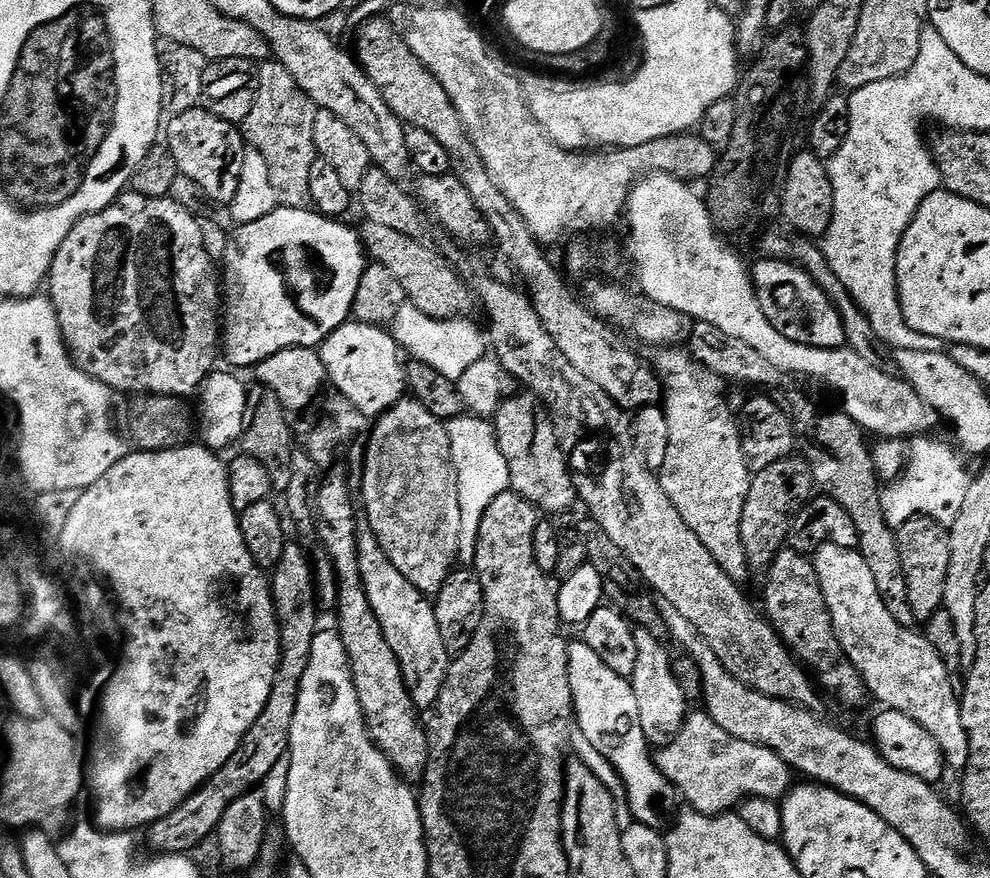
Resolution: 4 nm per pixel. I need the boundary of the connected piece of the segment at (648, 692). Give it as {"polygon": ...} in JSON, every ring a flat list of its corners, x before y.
{"polygon":[[637,627,635,634,638,658,634,662,634,674,630,677,630,683,634,698,638,698,638,718,642,718,642,730,649,745,663,746,680,733,690,712,690,700,685,696,682,686,678,686,674,660,673,657,668,657,668,652,664,649,665,641,642,627]]}

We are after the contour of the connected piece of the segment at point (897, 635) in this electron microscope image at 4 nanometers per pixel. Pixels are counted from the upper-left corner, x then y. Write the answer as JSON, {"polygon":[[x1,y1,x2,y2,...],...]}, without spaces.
{"polygon":[[827,544,816,551,814,563,838,642,849,662,859,670,861,678,864,679,864,687,873,697,877,696,884,703,885,709,906,714,914,718,914,722,922,725,944,751,949,769,967,768,970,742,966,734,966,726,962,726,958,692,957,689,956,692,952,689,953,677,949,676,942,658,938,658,927,636,911,628,903,628,894,618,894,614,886,610,886,602,882,602,882,594,878,594,878,586,874,583,874,574,870,574,870,566,866,566,866,558,862,558,859,550]]}

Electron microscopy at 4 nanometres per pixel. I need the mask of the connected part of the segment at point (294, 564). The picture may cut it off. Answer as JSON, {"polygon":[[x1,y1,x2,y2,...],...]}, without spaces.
{"polygon":[[292,542,285,543,282,558,278,566,271,569,272,601,276,607,276,617,280,627,280,665,274,678,274,686,270,690,270,698,258,714,254,726,242,738,238,750,197,792,183,800,166,818,149,824,146,829,148,844,153,853,178,856,192,854,192,851,211,837,216,831,218,822,222,822,222,814,232,802,245,796,247,792,259,789,264,779,278,766,278,760,288,754,290,726,294,722,294,710,298,706,298,694,302,674,306,674,306,666,310,662,310,646,314,646,314,638,318,631,316,625,316,584,312,580,312,561,307,551,303,552]]}

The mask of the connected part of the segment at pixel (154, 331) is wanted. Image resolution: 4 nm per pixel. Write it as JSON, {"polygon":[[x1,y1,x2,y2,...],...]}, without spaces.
{"polygon":[[125,191,116,197,116,202,95,212,92,216,83,216,66,234,66,242,62,242,56,251,52,268,48,272,46,292,50,297,60,332,64,336,64,345,72,354,72,359,86,374,93,376,98,382,112,389,113,393,147,394,149,396,183,396,191,397,204,383,209,372,213,371,218,358,218,345,222,335,222,280,218,275,217,265,206,252,203,245,203,230,201,221,190,214,178,202,170,198,146,198,137,192]]}

